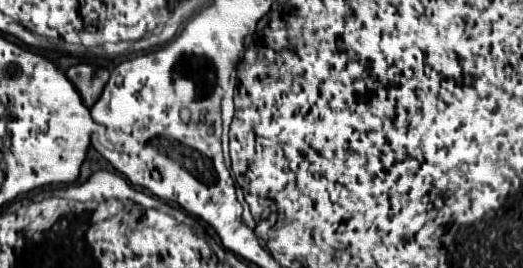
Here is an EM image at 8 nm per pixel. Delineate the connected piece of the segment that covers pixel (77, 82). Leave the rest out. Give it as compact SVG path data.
M87 63L71 67L65 75L75 85L75 89L81 95L81 101L83 101L85 107L93 107L93 103L99 99L105 83L109 79L109 71L97 69L97 67L87 65Z

